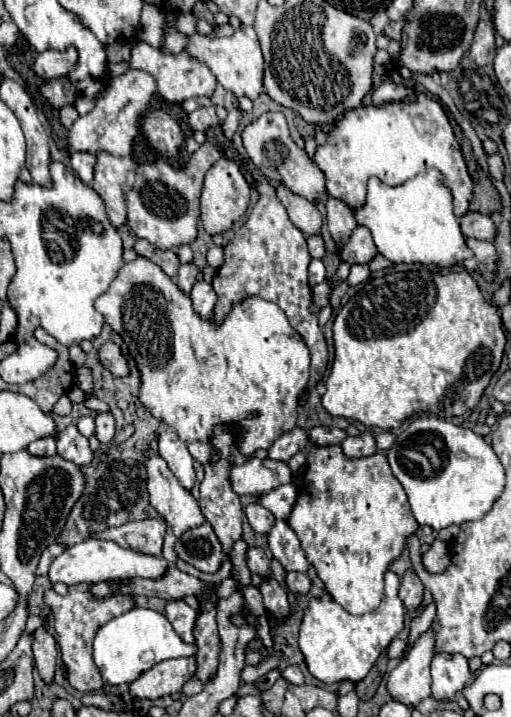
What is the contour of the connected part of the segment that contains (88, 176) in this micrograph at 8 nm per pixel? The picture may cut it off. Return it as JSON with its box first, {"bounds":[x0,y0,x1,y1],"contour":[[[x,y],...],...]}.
{"bounds":[71,153,95,183],"contour":[[[71,153],[71,167],[73,173],[77,173],[77,177],[83,183],[91,183],[93,181],[93,165],[95,165],[95,155],[91,153]]]}

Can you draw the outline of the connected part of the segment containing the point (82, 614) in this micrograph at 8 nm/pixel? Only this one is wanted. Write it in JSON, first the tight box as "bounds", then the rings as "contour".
{"bounds":[43,583,135,693],"contour":[[[83,583],[83,585],[71,585],[67,595],[59,595],[53,589],[47,589],[43,599],[45,599],[45,605],[49,605],[51,611],[53,611],[57,643],[59,643],[59,649],[61,649],[63,663],[67,665],[67,671],[69,671],[69,685],[73,689],[81,691],[81,693],[101,691],[103,681],[101,681],[97,665],[93,663],[93,639],[95,639],[95,633],[101,625],[105,625],[113,617],[117,617],[117,615],[135,607],[133,595],[113,593],[109,597],[95,597],[91,593],[89,585]]]}

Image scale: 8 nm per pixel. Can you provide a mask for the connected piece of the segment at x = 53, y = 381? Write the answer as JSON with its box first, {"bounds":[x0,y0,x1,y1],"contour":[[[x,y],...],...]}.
{"bounds":[11,337,75,413],"contour":[[[49,337],[49,347],[55,349],[59,355],[55,365],[51,367],[51,371],[47,371],[43,377],[35,379],[31,383],[17,385],[17,387],[11,385],[11,391],[31,397],[45,413],[49,413],[53,409],[53,405],[57,403],[57,399],[71,389],[73,379],[75,379],[75,369],[71,365],[67,347],[57,343],[53,337]]]}

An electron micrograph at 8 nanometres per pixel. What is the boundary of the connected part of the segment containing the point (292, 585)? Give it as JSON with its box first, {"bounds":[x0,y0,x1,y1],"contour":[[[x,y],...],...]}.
{"bounds":[287,573,311,593],"contour":[[[287,573],[287,587],[293,593],[307,593],[311,589],[311,579],[305,573]]]}

